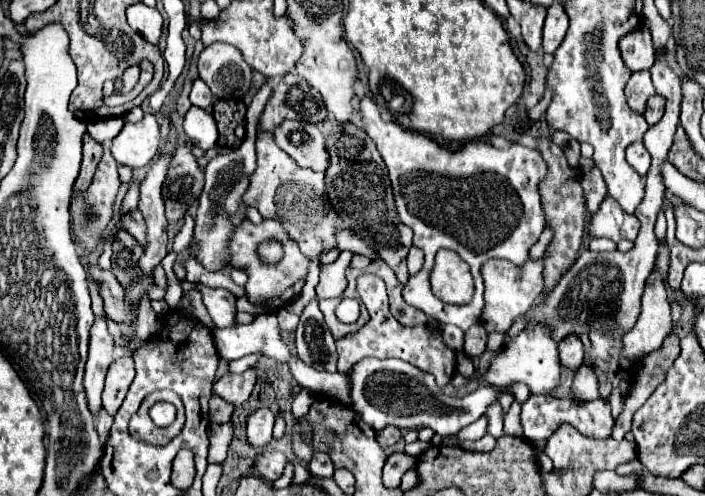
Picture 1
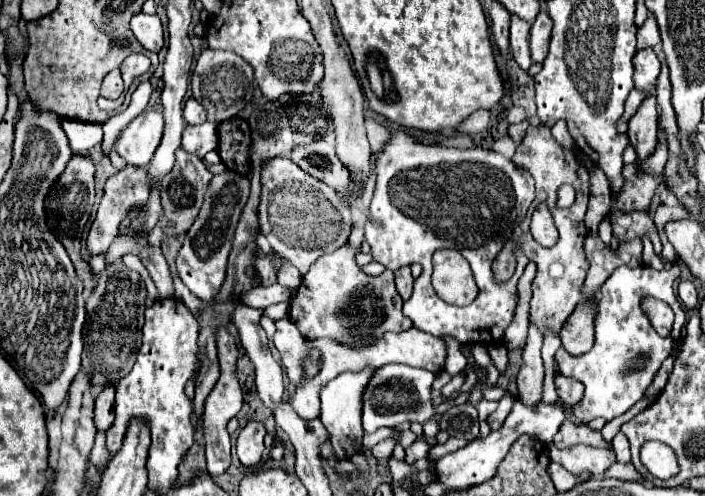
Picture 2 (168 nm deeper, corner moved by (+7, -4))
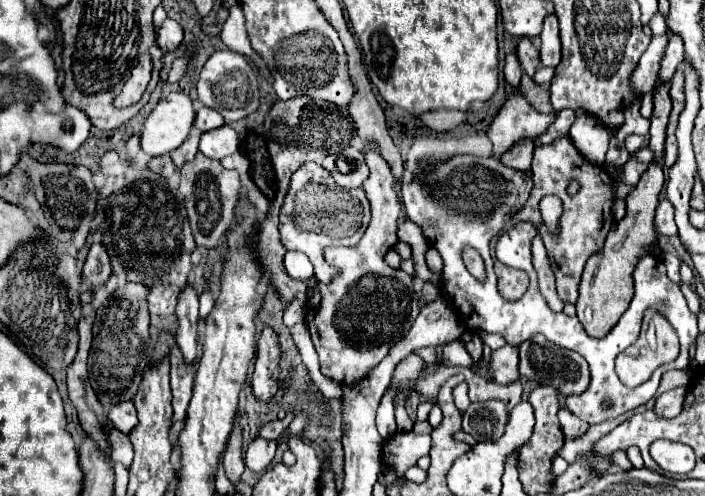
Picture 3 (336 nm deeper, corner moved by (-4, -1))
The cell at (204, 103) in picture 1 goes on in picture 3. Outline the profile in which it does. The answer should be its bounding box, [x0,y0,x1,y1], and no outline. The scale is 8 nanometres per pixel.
[194,107,226,131]

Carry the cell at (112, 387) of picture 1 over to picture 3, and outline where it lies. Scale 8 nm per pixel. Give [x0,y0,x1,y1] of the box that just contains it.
[110,401,138,433]

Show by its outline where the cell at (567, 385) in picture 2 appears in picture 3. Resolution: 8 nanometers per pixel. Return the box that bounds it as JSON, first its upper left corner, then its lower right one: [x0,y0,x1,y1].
[520,335,590,395]

